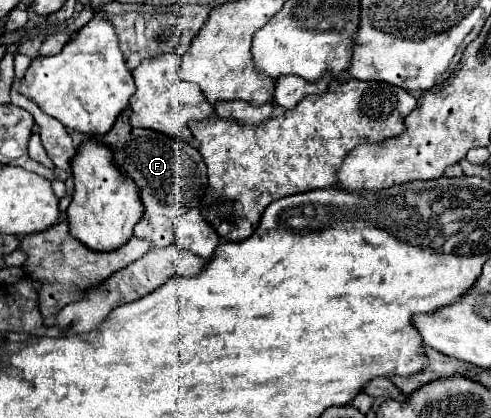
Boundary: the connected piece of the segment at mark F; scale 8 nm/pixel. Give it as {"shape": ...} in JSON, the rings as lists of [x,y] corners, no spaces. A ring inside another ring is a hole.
{"shape":[[[125,111],[117,117],[109,133],[95,137],[101,145],[109,147],[113,153],[115,167],[139,189],[145,215],[133,229],[133,237],[149,239],[157,247],[167,247],[173,243],[173,223],[179,215],[187,213],[201,203],[207,189],[207,165],[201,153],[191,143],[179,143],[157,131],[137,131],[129,123]]]}

